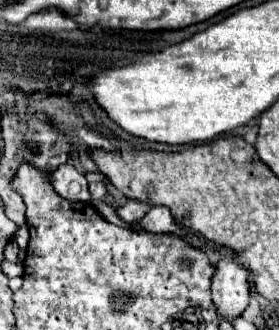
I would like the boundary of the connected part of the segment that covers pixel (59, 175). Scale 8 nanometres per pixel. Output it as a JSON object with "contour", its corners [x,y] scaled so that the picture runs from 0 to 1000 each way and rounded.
{"contour":[[[254,497],[211,503],[176,533],[176,552],[204,576],[204,588],[219,588],[219,600],[233,600],[247,612],[319,612],[312,545]]]}

